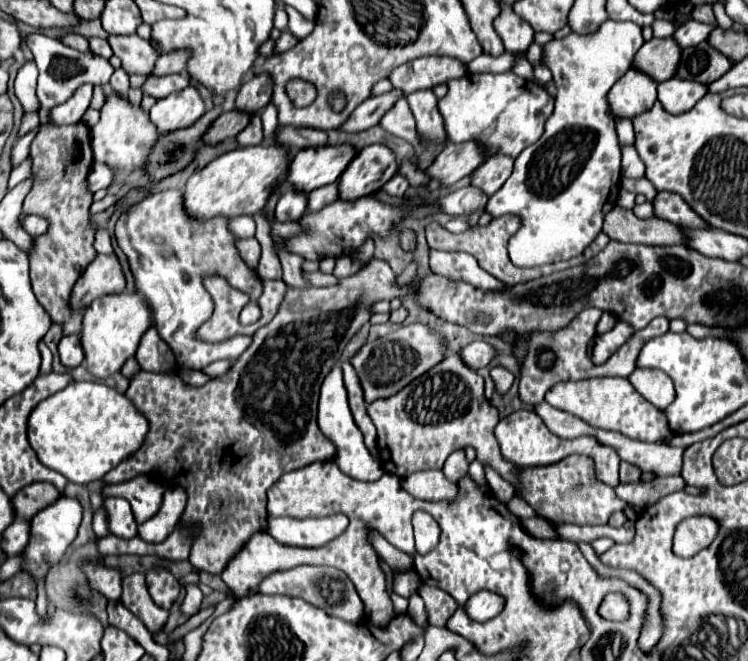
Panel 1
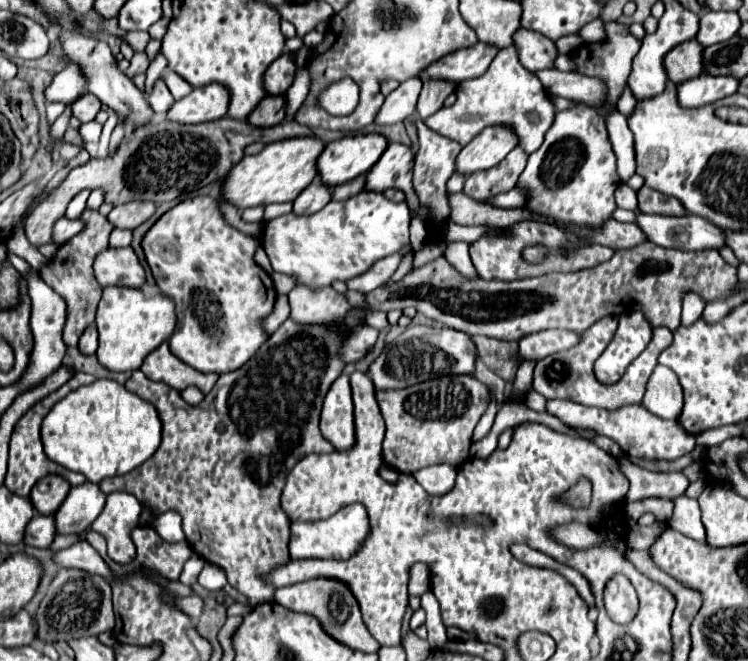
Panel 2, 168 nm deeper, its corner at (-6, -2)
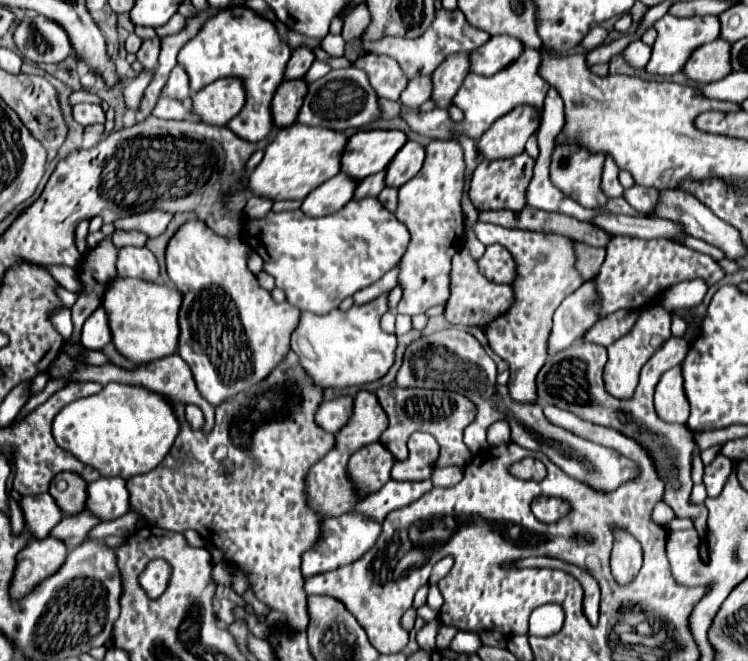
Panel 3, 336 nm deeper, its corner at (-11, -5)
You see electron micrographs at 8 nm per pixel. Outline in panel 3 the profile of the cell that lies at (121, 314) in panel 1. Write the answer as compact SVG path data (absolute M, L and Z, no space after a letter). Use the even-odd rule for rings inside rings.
M117 277L115 281L111 281L111 289L107 289L107 299L103 299L103 307L107 311L115 349L135 365L151 363L177 351L177 313L181 307L181 293L175 287Z

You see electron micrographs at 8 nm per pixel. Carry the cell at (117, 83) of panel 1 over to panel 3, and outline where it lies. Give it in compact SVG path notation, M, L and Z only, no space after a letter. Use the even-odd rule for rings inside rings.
M159 37L143 41L141 49L137 51L137 61L143 65L145 71L151 71L157 67L157 55L159 55Z

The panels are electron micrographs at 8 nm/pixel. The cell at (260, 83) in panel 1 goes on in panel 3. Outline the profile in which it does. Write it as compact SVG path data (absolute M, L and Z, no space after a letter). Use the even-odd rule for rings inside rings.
M307 47L293 49L291 59L287 63L287 69L285 69L285 81L301 79L309 71L309 67L311 67L313 61L315 61L315 55L311 53L311 49L307 49Z

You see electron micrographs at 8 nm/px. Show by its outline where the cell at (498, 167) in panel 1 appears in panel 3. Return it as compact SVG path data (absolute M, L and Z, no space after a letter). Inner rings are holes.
M527 153L515 155L511 159L499 159L499 161L485 161L481 159L479 167L473 173L471 187L469 187L469 197L475 205L477 211L491 211L491 209L523 209L523 191L527 189L531 175L533 175L533 165L535 159L529 157Z

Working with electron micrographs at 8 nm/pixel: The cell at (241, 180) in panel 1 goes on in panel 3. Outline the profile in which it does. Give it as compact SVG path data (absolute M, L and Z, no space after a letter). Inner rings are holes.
M295 123L287 129L277 129L275 133L277 135L273 135L273 141L265 149L263 161L249 177L251 195L265 197L271 201L303 201L315 187L339 173L339 157L343 153L343 145L347 143L345 135L331 129L319 129L301 123Z

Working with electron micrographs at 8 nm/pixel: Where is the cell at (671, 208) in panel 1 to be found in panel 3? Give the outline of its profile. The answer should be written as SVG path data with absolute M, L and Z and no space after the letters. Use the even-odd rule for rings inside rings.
M633 185L623 193L627 203L635 207L643 215L651 215L659 205L659 191L657 189L643 189L641 185Z

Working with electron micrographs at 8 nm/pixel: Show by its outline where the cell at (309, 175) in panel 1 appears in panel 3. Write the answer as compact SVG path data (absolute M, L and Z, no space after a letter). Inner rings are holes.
M359 131L349 137L345 145L341 171L355 181L379 173L389 165L405 141L407 137L403 131Z

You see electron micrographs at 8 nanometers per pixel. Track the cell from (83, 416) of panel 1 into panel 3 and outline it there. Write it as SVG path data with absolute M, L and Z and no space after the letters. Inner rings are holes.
M107 383L101 393L69 403L53 419L53 437L57 445L81 463L97 469L101 477L129 479L149 473L169 453L177 433L177 417L163 395L125 383Z

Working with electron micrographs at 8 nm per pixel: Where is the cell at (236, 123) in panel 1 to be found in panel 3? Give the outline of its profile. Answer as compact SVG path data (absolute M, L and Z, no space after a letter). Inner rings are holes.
M303 79L283 81L283 85L279 85L279 89L271 101L273 125L279 129L293 125L297 121L305 95L307 95L307 85Z

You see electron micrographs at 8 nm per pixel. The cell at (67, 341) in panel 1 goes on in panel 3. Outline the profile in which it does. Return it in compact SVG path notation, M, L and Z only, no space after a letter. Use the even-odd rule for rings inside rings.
M97 309L83 325L81 345L85 349L103 349L109 341L111 341L111 331L105 309Z

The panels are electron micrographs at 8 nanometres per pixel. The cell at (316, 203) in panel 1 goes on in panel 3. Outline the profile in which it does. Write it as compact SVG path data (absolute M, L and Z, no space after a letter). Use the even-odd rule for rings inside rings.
M385 171L375 173L375 175L367 177L367 179L361 179L357 183L357 187L355 187L353 199L363 199L363 197L369 197L369 195L371 197L377 197L383 187L385 187Z

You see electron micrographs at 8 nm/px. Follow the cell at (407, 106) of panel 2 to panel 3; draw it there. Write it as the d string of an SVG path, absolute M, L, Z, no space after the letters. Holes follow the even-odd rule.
M415 77L409 81L407 89L401 93L401 105L407 109L417 109L431 97L431 77Z

